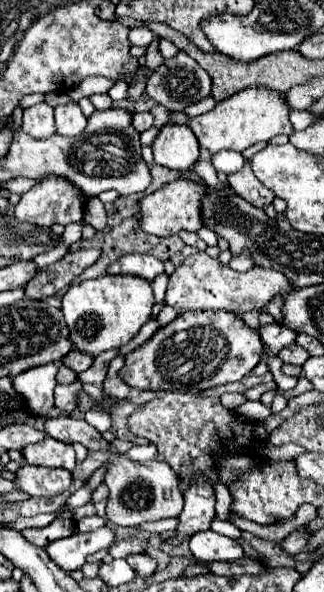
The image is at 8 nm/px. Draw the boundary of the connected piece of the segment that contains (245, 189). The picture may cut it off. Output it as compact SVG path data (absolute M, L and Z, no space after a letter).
M245 162L245 166L243 166L239 172L227 176L227 182L229 182L229 186L231 186L243 200L247 200L249 204L253 204L255 208L261 208L261 210L263 210L263 208L265 208L267 204L271 204L273 198L275 198L275 194L273 194L271 190L267 190L267 188L255 178L249 162Z

